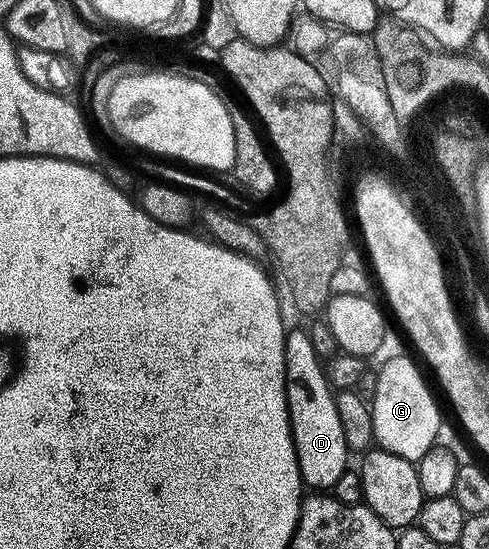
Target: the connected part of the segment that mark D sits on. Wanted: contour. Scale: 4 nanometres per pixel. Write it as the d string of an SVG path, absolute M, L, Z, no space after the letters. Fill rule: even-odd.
M288 332L285 347L285 367L287 368L287 406L291 416L291 434L295 440L295 450L299 460L299 470L303 476L303 484L311 491L331 491L334 485L343 481L347 473L347 429L343 426L343 413L335 402L336 390L332 388L327 377L324 362L310 332Z

